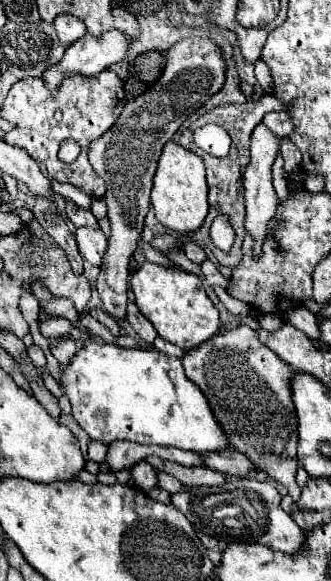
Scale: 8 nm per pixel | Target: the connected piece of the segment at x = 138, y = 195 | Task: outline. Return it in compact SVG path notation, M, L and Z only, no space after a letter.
M187 37L183 41L177 41L167 51L167 65L161 79L137 99L127 101L115 125L89 145L89 163L107 183L105 201L109 207L107 217L111 223L109 247L101 263L101 273L97 277L97 293L103 301L105 311L115 317L125 317L129 259L137 249L143 219L149 211L149 195L153 187L151 181L161 151L165 143L175 137L181 123L223 87L223 81L225 63L221 59L221 49L211 39Z

